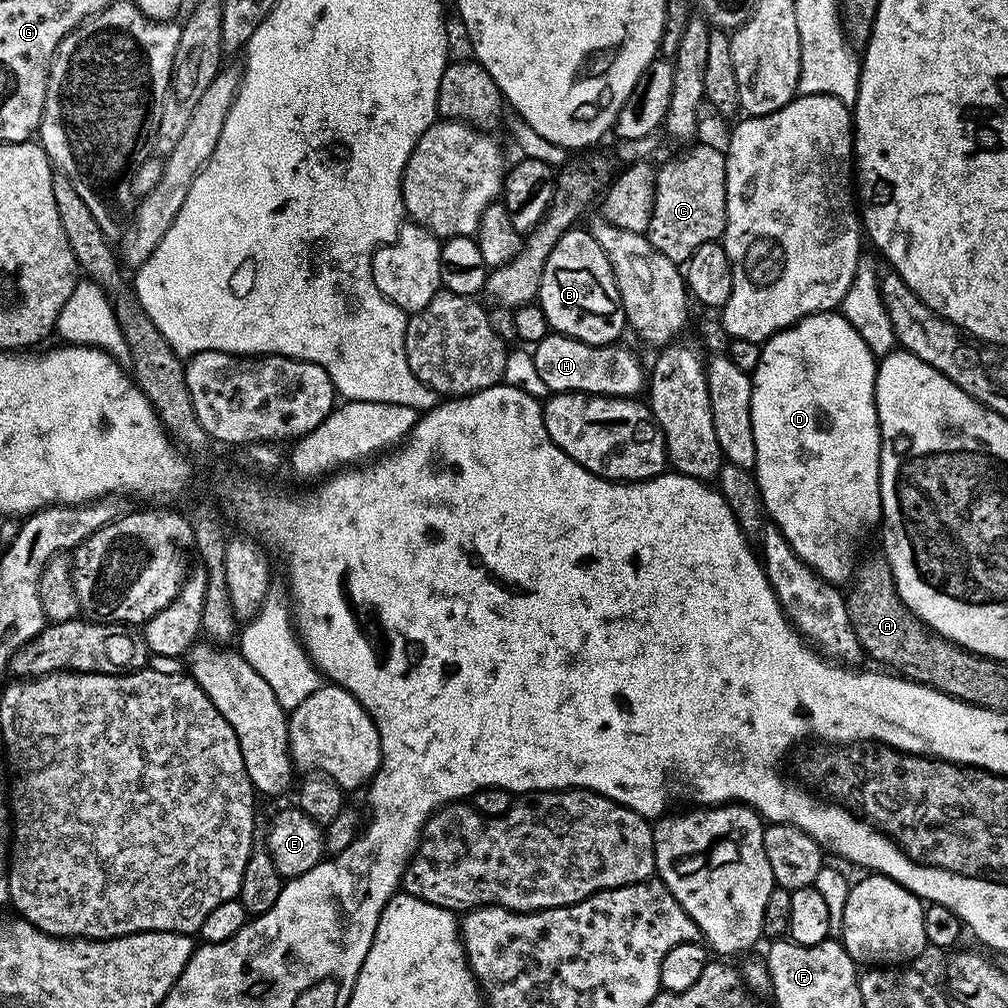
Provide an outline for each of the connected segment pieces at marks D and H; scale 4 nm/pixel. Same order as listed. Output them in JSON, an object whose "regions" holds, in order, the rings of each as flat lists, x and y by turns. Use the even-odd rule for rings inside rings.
{"regions":[[[839,311,819,312,807,316,792,324,786,330,774,334,764,341,760,350,760,361,755,372,751,373,752,397,750,398,750,422,754,426,754,450,756,451,756,481,762,490,762,502,767,519,775,524,782,534,786,534,786,542,794,546,794,554,806,562,823,580,828,580,837,586,851,581,854,569,858,564,856,547,860,544,860,535,864,528,871,524,879,525,882,520,880,510,880,423,876,413,876,366,878,360,872,351,862,342,862,334,846,322]],[[547,334,534,344,531,356,549,393,585,392,591,396,636,398,646,388,646,368,628,348,616,344,587,344,569,336]]]}

